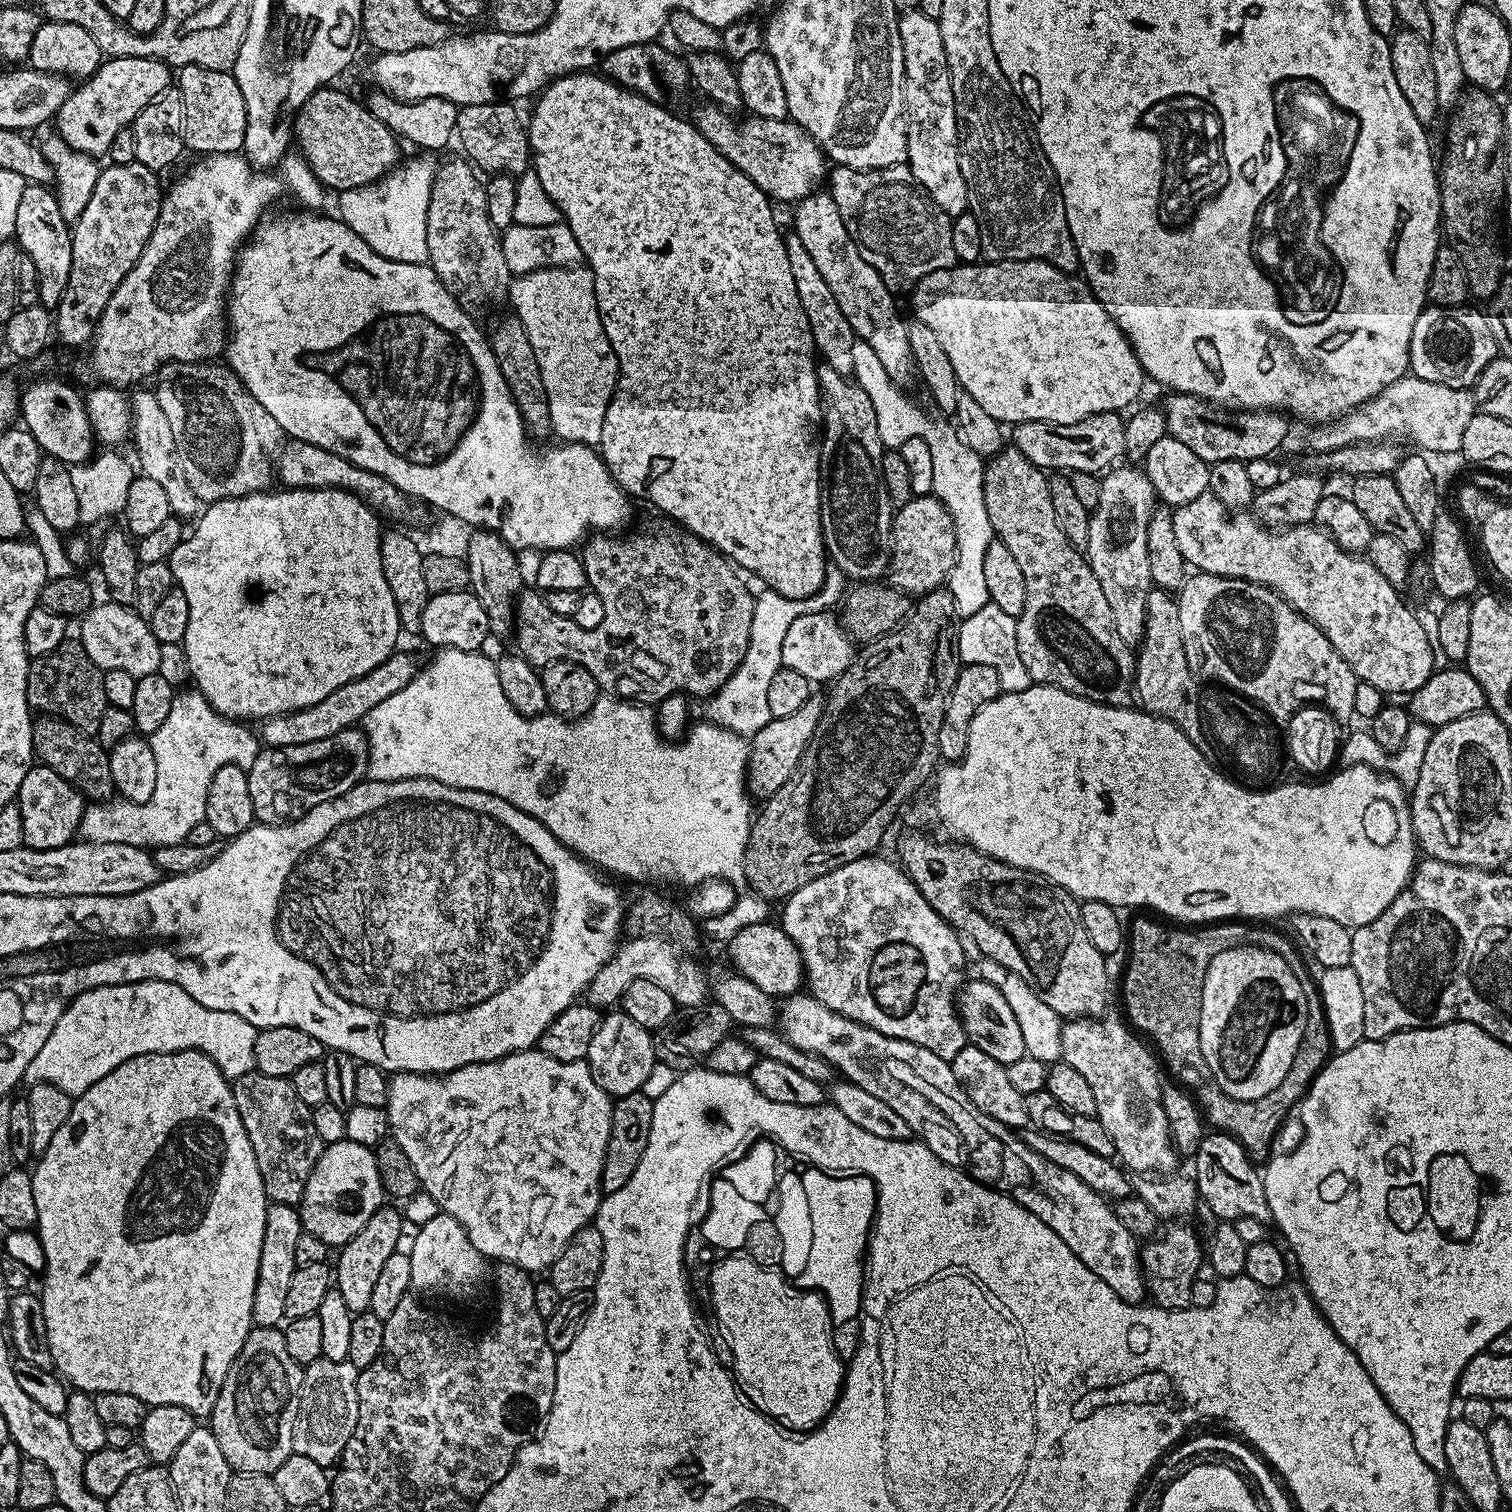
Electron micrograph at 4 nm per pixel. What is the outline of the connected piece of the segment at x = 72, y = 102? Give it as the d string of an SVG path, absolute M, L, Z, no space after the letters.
M108 58L100 67L83 81L81 88L73 87L69 91L66 102L56 112L54 117L55 131L67 142L71 148L87 156L103 157L110 150L110 142L114 142L118 130L129 127L141 110L149 104L155 96L161 96L168 91L174 76L169 65L160 60L150 58Z

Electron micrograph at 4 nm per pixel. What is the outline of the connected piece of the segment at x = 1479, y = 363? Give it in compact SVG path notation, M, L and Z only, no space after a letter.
M1473 306L1462 308L1425 307L1414 322L1414 334L1410 334L1408 366L1411 375L1426 382L1438 382L1442 386L1471 389L1476 380L1494 362L1498 355L1494 334L1490 334L1490 322L1483 311Z

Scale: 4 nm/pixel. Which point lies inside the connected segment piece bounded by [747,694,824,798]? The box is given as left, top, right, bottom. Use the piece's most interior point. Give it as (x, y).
(775, 751)

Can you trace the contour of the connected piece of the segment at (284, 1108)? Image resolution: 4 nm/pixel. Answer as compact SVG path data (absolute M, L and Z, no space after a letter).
M258 1071L247 1072L242 1078L231 1081L234 1094L234 1106L238 1106L238 1114L242 1118L242 1126L246 1126L246 1134L250 1138L250 1146L254 1146L254 1158L258 1162L258 1170L262 1174L264 1189L271 1203L295 1207L306 1190L306 1182L318 1162L320 1153L326 1145L318 1138L318 1130L314 1130L312 1109L294 1094L291 1079L283 1076L271 1076Z

